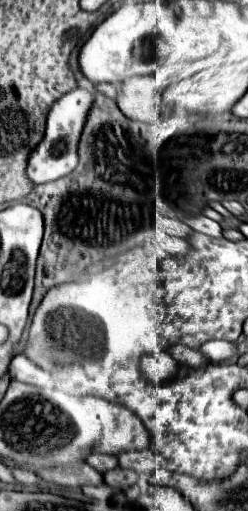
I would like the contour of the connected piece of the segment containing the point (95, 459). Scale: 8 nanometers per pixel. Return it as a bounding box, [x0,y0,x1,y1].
[86,453,118,473]

